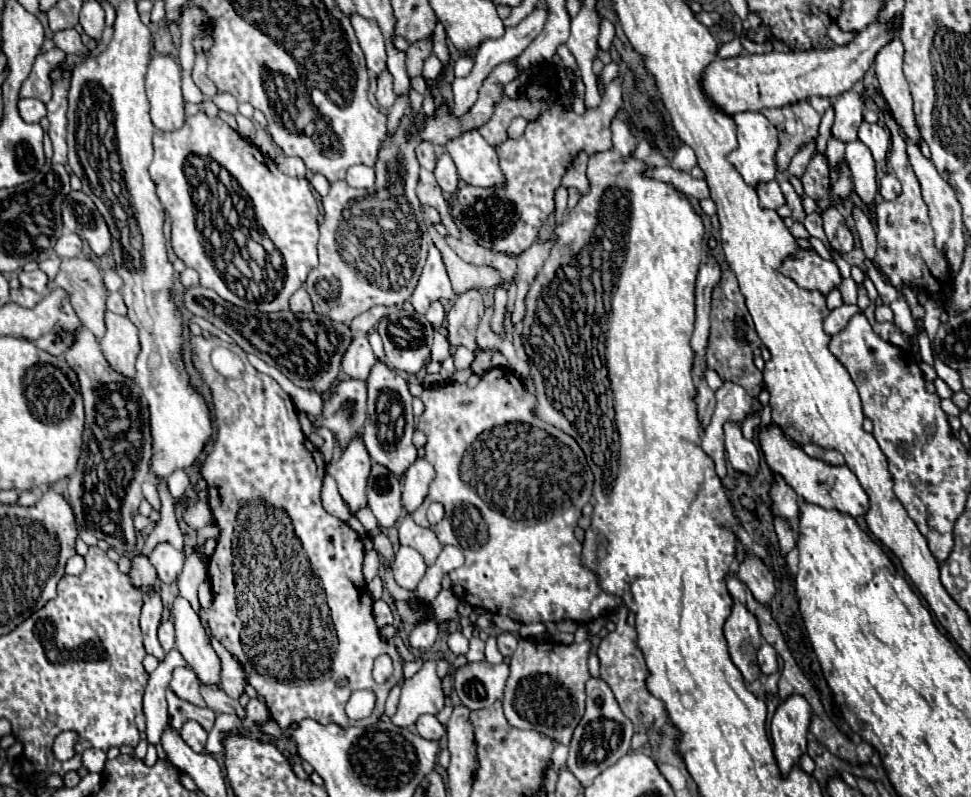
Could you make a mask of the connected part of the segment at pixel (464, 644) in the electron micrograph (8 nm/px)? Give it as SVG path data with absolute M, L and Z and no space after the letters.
M461 631L451 633L451 635L449 635L449 639L447 639L447 643L449 643L449 649L451 649L455 655L467 653L467 649L469 649L469 641L461 635Z

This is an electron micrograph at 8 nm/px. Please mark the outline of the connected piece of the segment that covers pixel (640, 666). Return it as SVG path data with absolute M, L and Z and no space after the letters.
M621 605L617 611L611 613L611 621L615 621L617 629L613 633L609 633L597 649L597 655L601 661L601 679L611 687L623 715L627 719L631 719L631 723L635 727L643 727L647 731L649 727L657 725L659 719L665 717L665 705L645 685L645 681L649 677L649 669L647 669L645 657L637 645L637 631L635 631L635 627L631 627L627 623L627 613L629 611L625 605Z

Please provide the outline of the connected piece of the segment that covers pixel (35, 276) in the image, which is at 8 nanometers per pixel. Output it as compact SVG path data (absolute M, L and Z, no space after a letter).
M35 269L35 271L31 271L31 273L21 271L21 273L19 273L19 281L21 281L23 287L29 287L29 289L37 291L39 295L45 295L45 293L49 291L49 289L47 289L49 277L47 277L41 269Z

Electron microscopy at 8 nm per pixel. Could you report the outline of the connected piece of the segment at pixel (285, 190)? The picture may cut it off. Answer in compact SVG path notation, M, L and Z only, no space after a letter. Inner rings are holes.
M197 113L193 117L185 119L185 125L179 131L163 133L155 131L153 135L153 147L155 157L149 167L149 173L153 181L157 183L157 195L165 207L165 211L171 217L171 245L179 259L185 261L187 267L193 267L201 275L201 285L207 289L213 289L219 297L225 301L243 307L243 309L259 309L259 311L287 311L289 297L305 283L307 273L317 265L317 203L311 193L311 185L307 179L293 179L277 171L275 163L269 157L263 157L261 151L243 139L237 131L233 131L225 121L219 117L209 119L205 113ZM189 155L209 155L215 159L221 167L225 167L231 177L237 179L237 183L245 189L247 197L253 203L255 219L265 229L267 237L275 243L275 247L281 251L285 261L285 281L283 289L273 295L273 299L265 299L265 303L257 301L245 301L239 299L233 291L227 289L225 281L217 273L213 261L205 255L203 237L201 231L197 231L195 225L195 209L193 209L193 197L189 189L189 181L185 179L183 165Z

